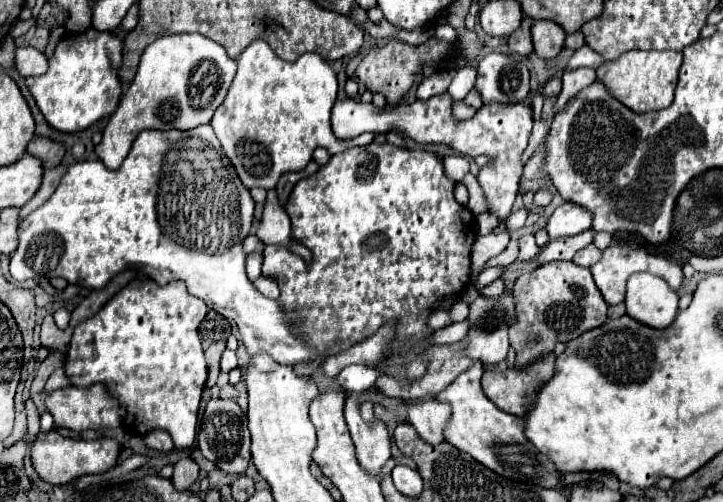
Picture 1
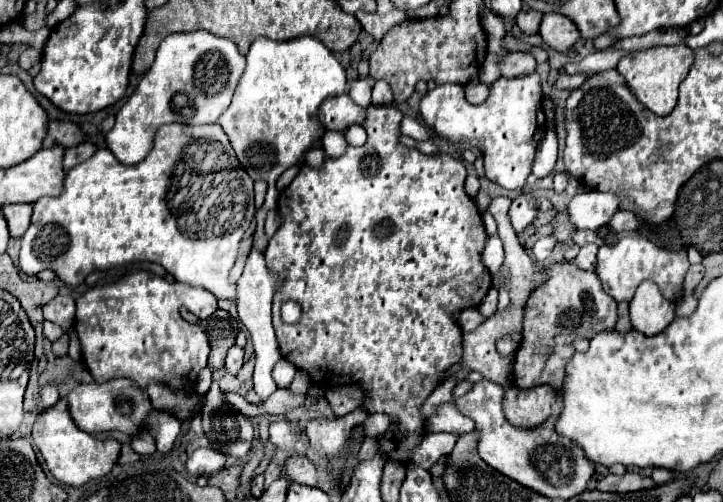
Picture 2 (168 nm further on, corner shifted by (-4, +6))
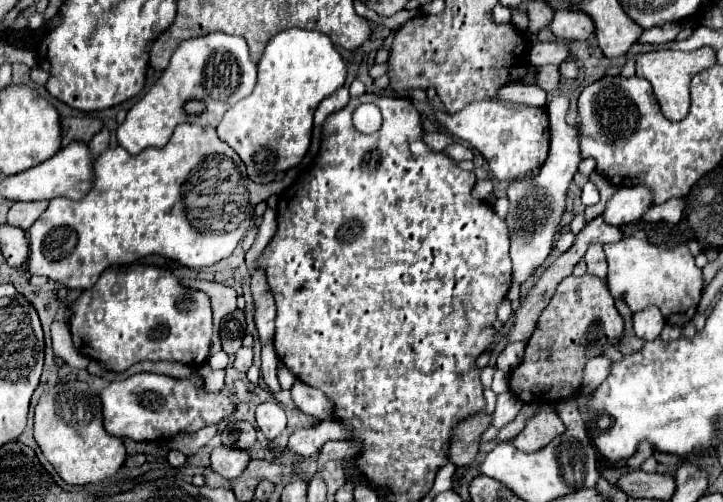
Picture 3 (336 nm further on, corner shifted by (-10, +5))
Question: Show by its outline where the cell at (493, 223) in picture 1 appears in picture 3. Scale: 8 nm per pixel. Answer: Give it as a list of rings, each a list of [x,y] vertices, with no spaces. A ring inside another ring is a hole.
[[[562,94],[554,96],[548,102],[548,116],[550,116],[548,158],[536,174],[512,180],[506,190],[506,196],[510,202],[506,226],[508,226],[508,234],[510,234],[512,280],[516,284],[524,284],[544,264],[544,260],[552,252],[556,232],[560,228],[560,220],[566,210],[566,192],[568,192],[568,186],[582,162],[580,130],[578,130],[578,126],[570,126],[564,122],[566,108],[568,108],[568,100]]]

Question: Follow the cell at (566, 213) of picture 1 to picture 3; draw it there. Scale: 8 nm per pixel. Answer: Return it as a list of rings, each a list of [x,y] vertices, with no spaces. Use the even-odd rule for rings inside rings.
[[[630,186],[620,188],[606,204],[604,218],[608,224],[622,226],[630,222],[638,222],[648,208],[652,206],[652,192],[646,186]]]

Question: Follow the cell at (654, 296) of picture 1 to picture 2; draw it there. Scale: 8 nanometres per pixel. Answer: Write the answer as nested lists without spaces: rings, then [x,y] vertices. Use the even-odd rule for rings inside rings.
[[[642,281],[636,289],[636,295],[630,301],[630,321],[634,329],[640,329],[642,333],[648,335],[656,335],[660,331],[664,331],[674,315],[674,307],[672,301],[668,301],[658,285],[654,281]]]

